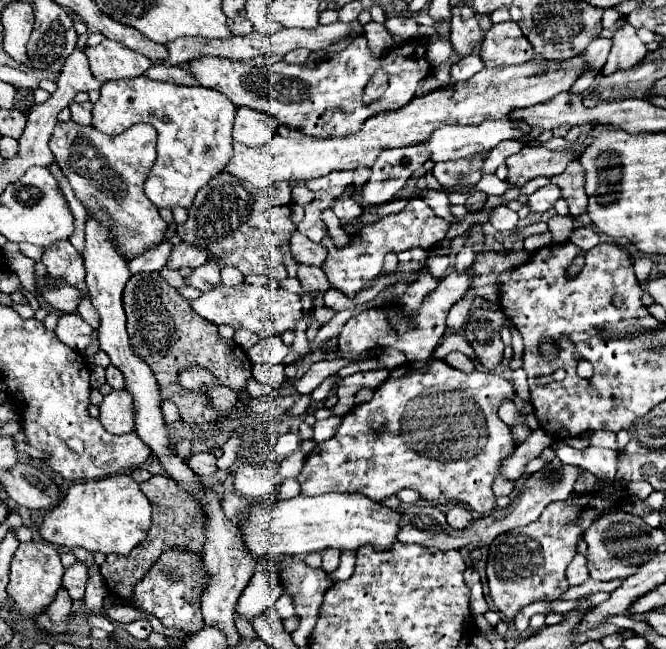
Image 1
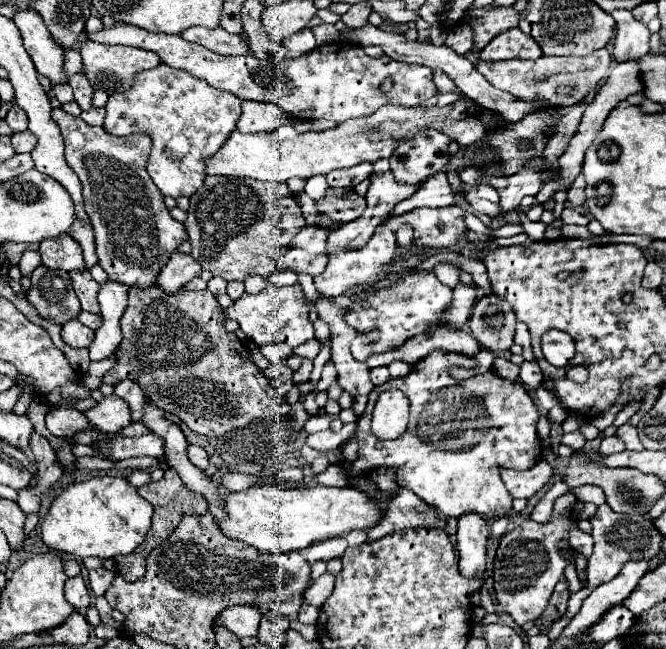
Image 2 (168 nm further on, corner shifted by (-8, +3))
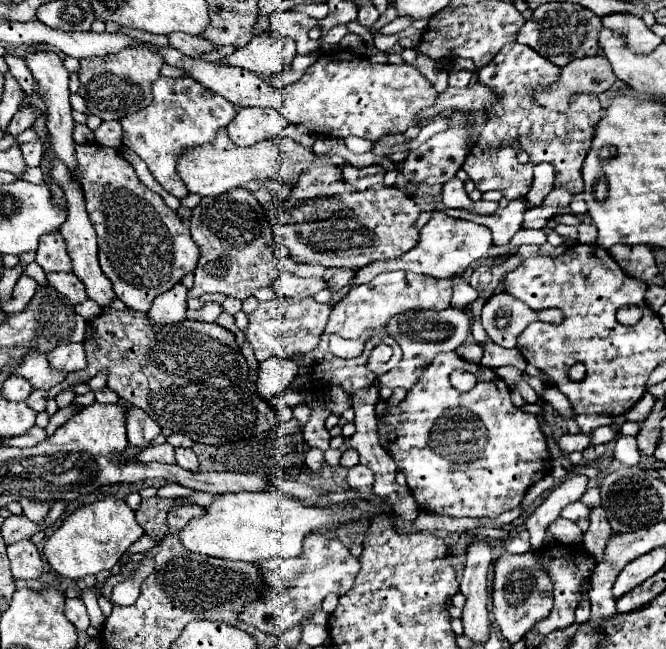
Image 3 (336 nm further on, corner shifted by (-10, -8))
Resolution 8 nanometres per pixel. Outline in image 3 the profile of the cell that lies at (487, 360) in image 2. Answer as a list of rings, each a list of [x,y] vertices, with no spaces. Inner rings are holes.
[[[504,366],[504,368],[498,368],[496,374],[498,374],[500,378],[504,378],[508,386],[512,386],[514,382],[520,382],[520,380],[522,380],[524,370],[518,370],[518,368],[512,368],[512,366]]]

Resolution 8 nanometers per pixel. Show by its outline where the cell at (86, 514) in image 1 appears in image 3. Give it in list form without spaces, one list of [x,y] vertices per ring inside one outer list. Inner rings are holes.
[[[108,496],[100,502],[88,504],[78,508],[48,540],[44,546],[44,556],[52,570],[60,576],[78,580],[88,574],[98,574],[102,570],[110,570],[122,554],[134,544],[144,530],[138,526],[134,512],[128,508],[126,502]]]

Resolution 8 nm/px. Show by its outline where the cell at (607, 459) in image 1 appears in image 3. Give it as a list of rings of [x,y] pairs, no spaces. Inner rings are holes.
[[[620,436],[616,440],[616,448],[614,448],[614,458],[626,466],[634,466],[640,460],[638,448],[636,448],[636,438],[634,436]]]

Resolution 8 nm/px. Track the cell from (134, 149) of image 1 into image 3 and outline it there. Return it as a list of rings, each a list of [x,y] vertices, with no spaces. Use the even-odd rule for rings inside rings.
[[[76,144],[76,156],[78,156],[78,176],[86,198],[86,210],[98,234],[100,268],[110,278],[116,298],[120,298],[132,310],[148,312],[152,300],[158,294],[164,294],[174,284],[178,284],[186,274],[196,270],[200,248],[196,248],[196,242],[190,236],[190,220],[182,220],[176,210],[166,206],[160,194],[148,190],[138,180],[132,164],[124,160],[118,150],[104,148],[100,144]]]

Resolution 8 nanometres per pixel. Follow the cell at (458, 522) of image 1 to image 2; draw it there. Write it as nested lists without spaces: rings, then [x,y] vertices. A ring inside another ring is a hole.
[[[464,513],[458,517],[458,559],[460,573],[466,577],[476,577],[484,573],[486,567],[486,543],[488,543],[488,523],[478,513]]]

